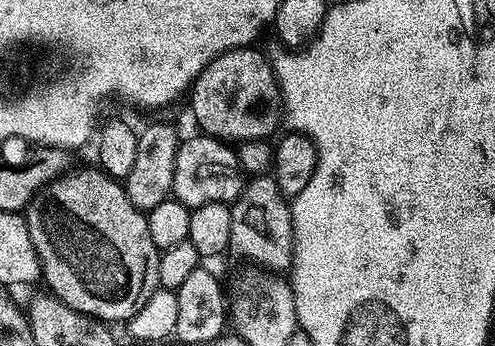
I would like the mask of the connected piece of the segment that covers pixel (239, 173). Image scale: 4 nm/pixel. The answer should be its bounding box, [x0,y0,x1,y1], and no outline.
[173,135,246,210]

